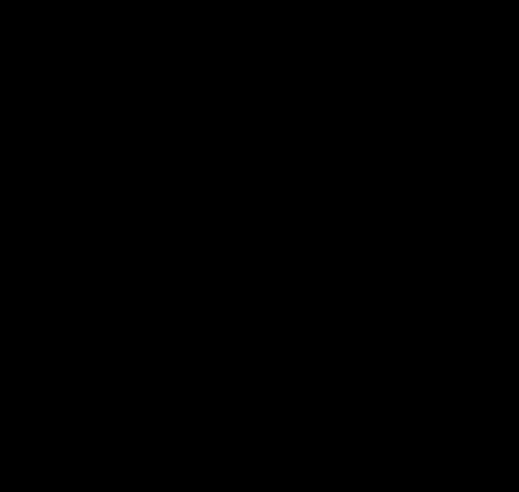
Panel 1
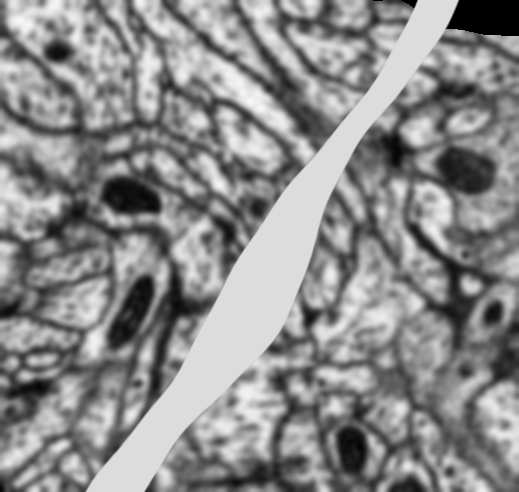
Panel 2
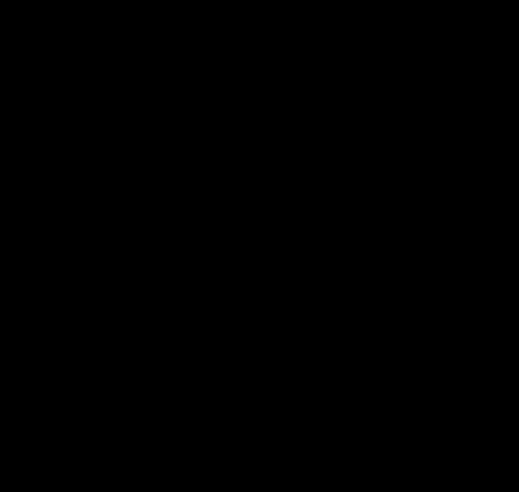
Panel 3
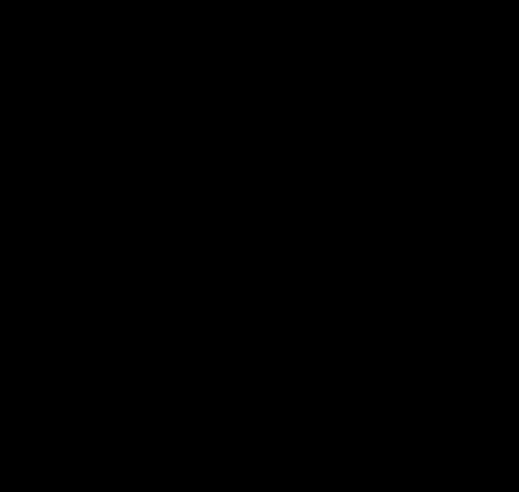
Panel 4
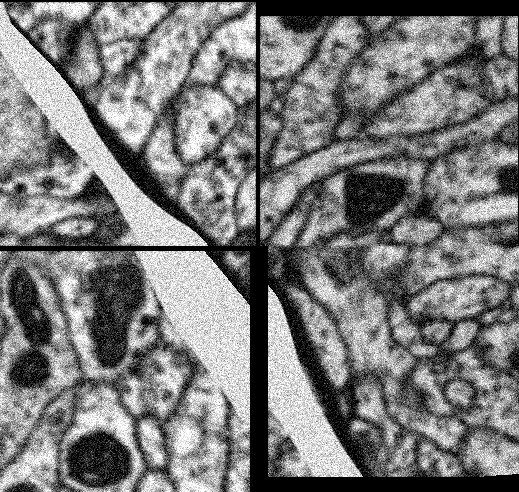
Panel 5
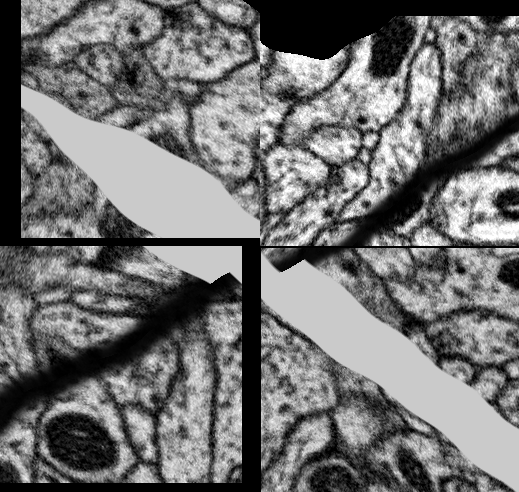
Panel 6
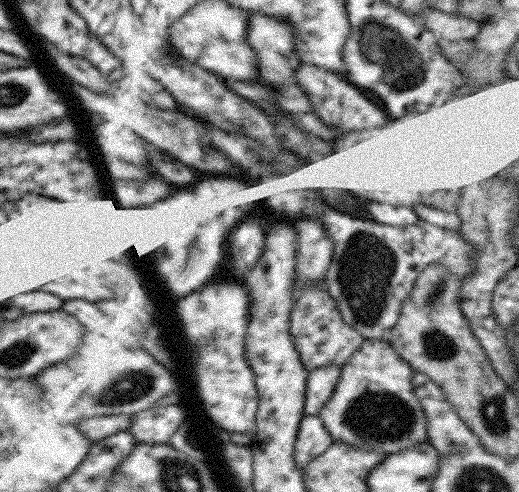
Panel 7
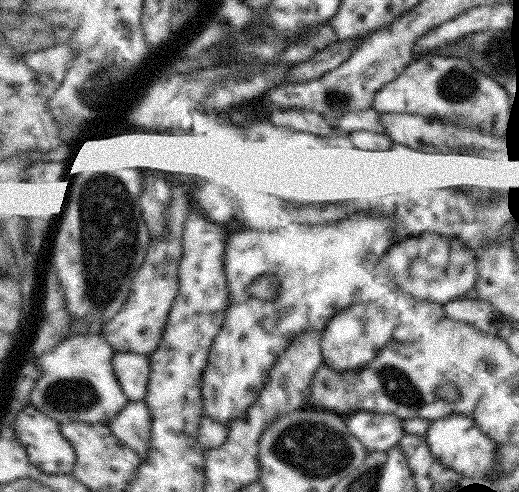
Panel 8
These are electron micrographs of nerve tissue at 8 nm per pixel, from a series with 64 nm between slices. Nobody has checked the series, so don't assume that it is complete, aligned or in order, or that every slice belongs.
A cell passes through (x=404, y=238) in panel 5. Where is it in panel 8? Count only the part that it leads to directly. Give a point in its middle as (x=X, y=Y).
(x=368, y=120)

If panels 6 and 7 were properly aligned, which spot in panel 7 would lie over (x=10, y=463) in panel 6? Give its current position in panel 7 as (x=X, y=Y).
(x=462, y=460)

